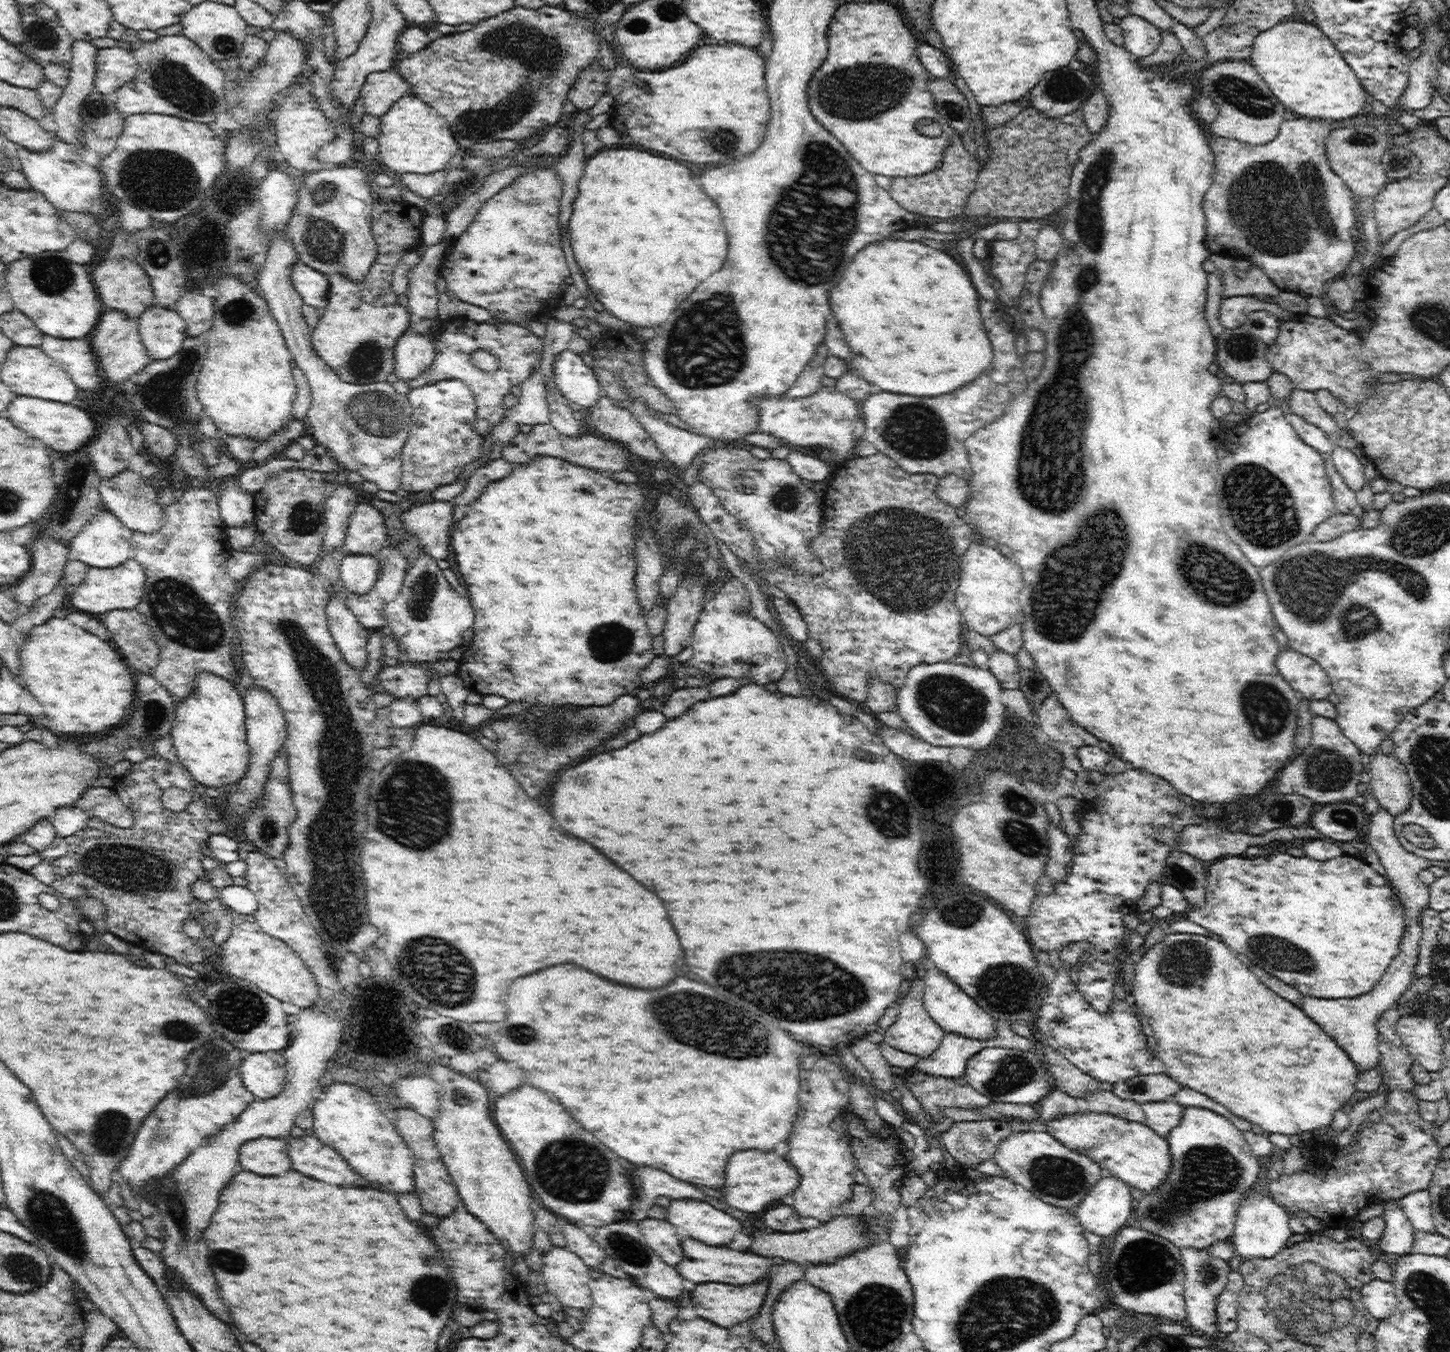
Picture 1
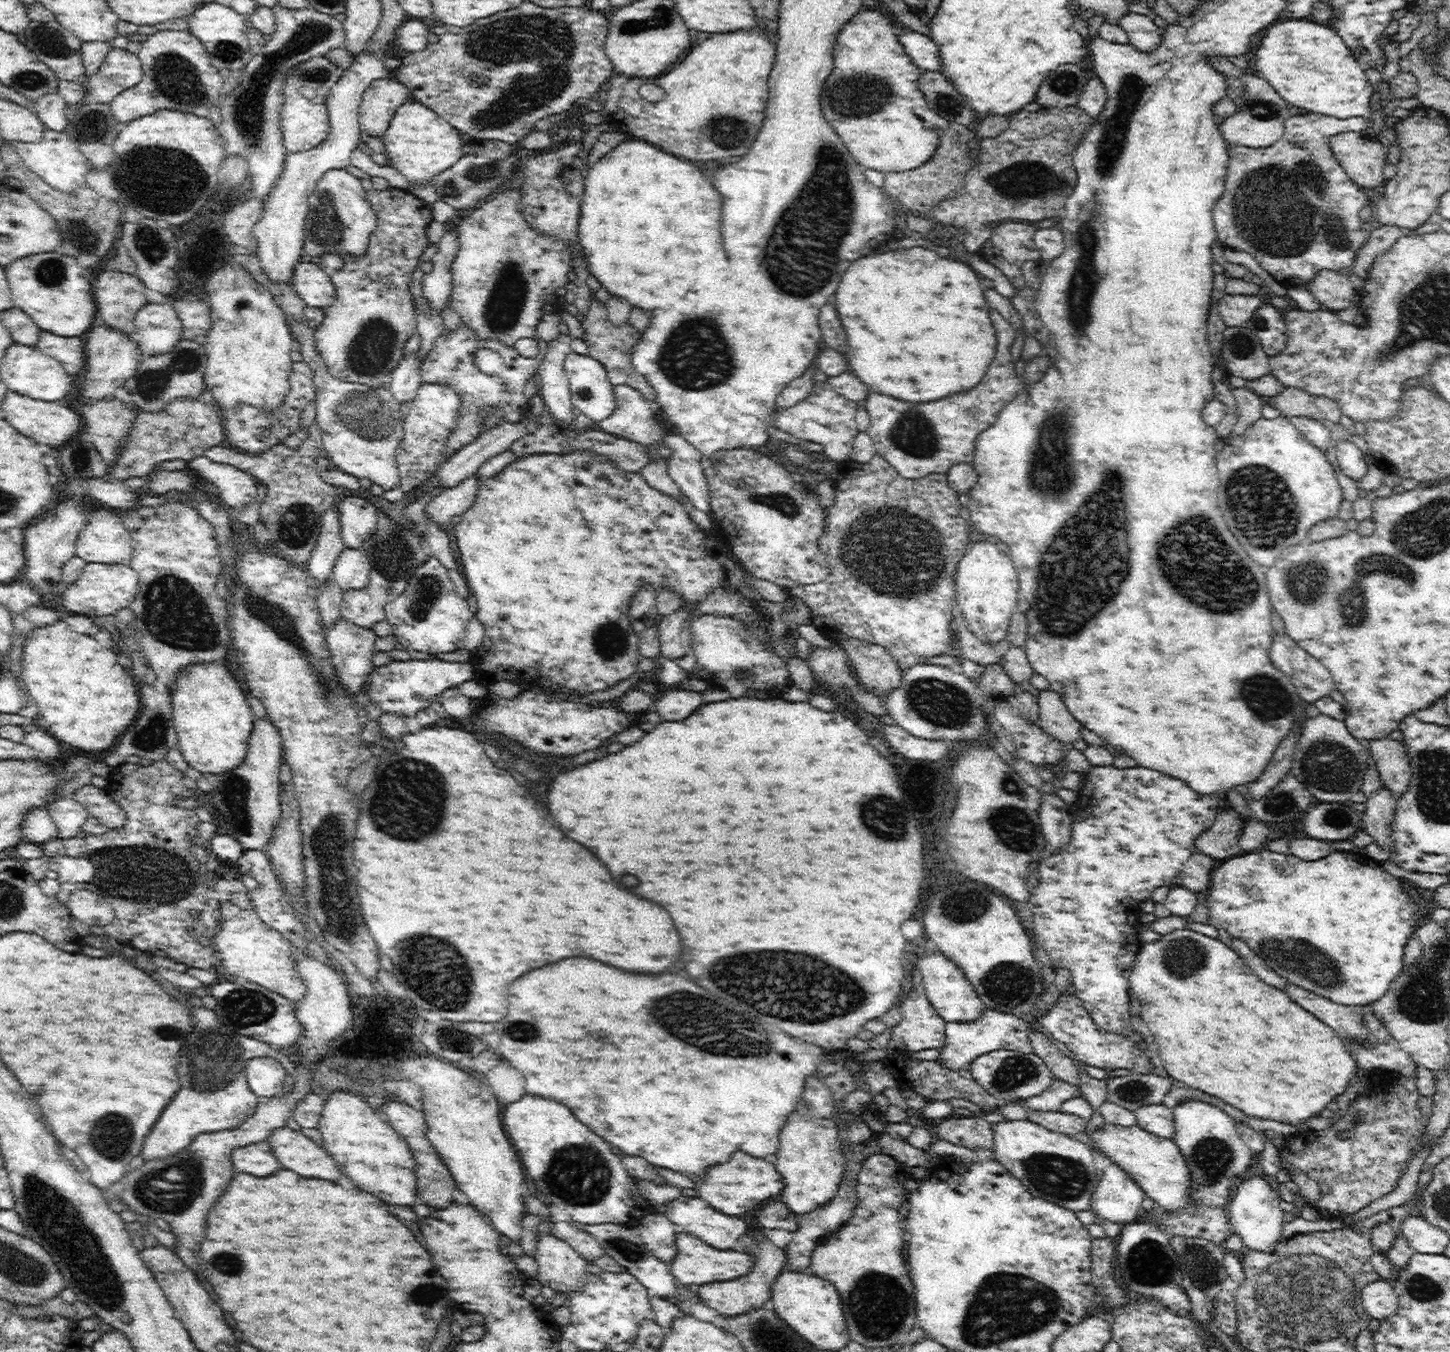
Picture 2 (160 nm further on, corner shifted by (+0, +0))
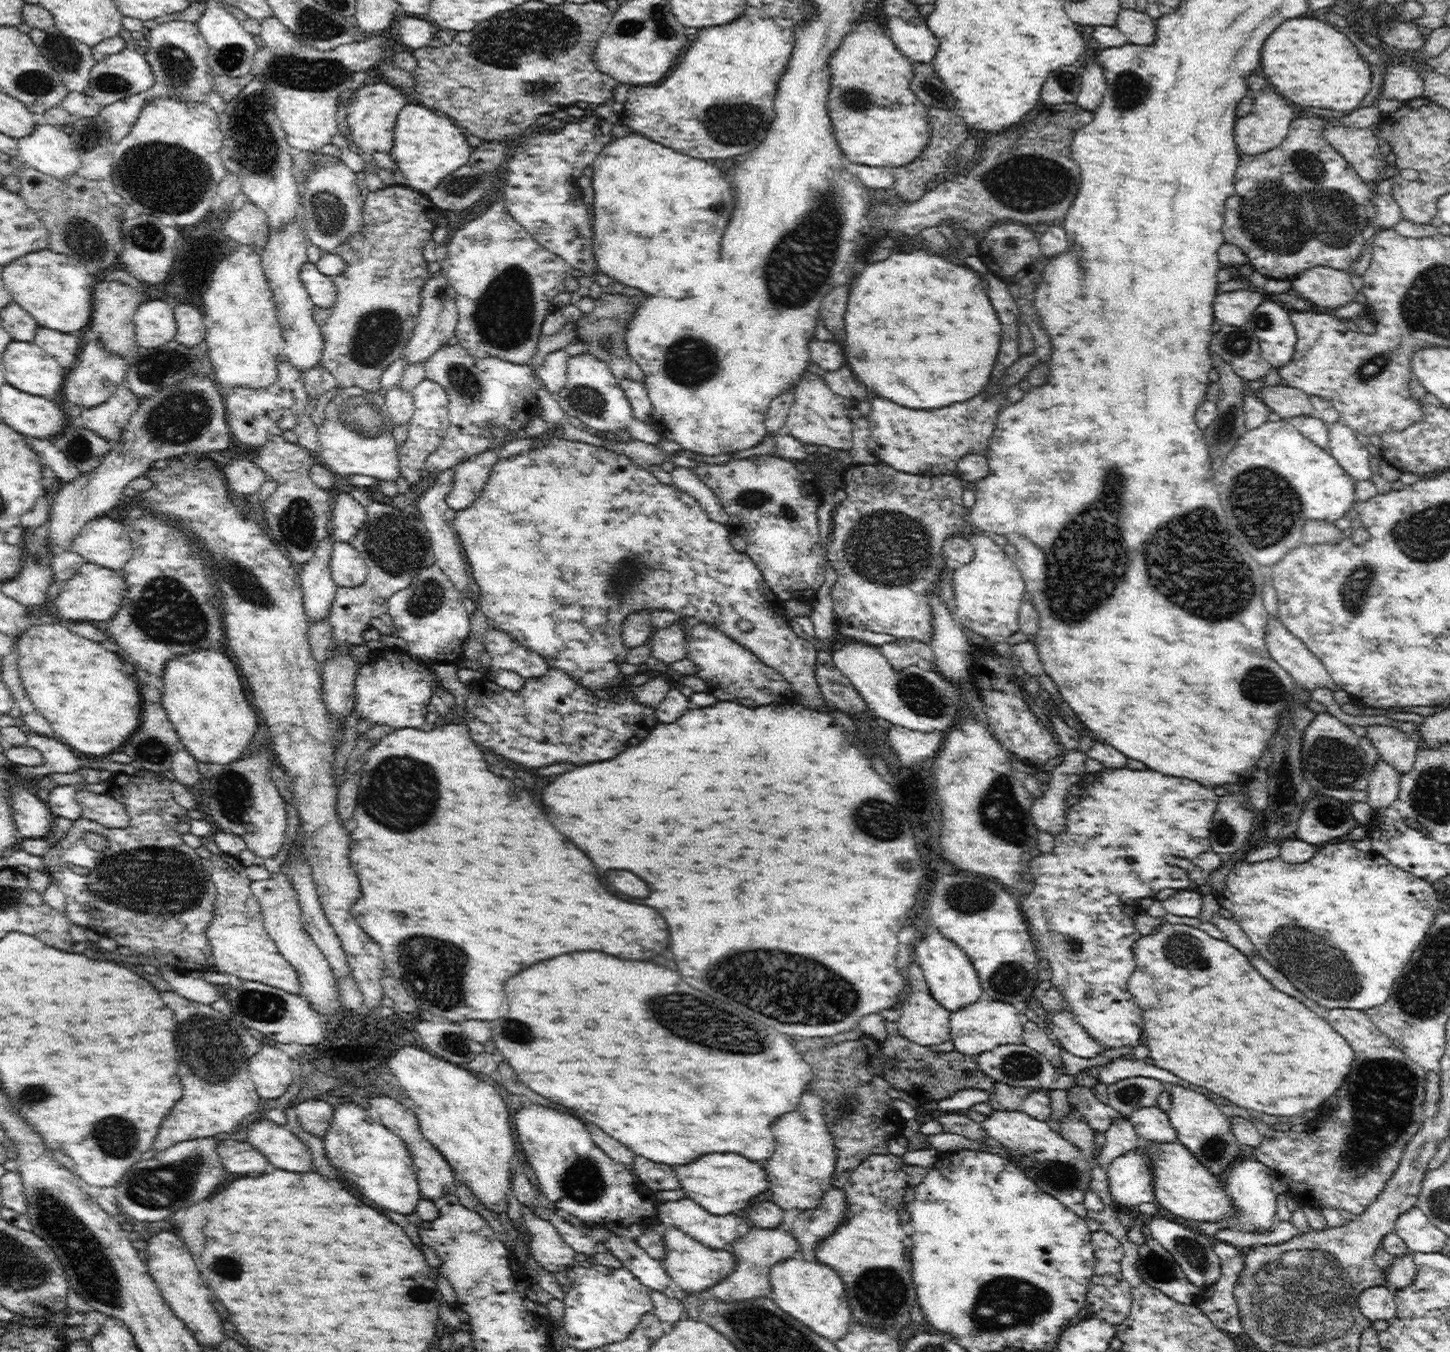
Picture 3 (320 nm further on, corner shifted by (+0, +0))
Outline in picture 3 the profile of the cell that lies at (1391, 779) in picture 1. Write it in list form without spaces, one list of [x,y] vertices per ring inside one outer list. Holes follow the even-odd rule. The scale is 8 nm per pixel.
[[[1369,725],[1367,728],[1368,739],[1388,765],[1392,765],[1400,774],[1407,773],[1414,766],[1419,744],[1413,734],[1385,725]]]

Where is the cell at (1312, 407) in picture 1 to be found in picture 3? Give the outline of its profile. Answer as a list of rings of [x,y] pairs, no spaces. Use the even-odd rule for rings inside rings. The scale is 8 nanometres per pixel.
[[[1285,384],[1264,385],[1254,392],[1271,412],[1276,412],[1281,418],[1292,418],[1298,415],[1311,415],[1314,412],[1311,395],[1298,388]]]

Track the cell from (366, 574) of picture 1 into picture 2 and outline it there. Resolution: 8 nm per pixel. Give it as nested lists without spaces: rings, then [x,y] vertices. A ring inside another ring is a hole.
[[[346,547],[336,559],[333,568],[333,582],[342,588],[360,590],[369,585],[371,564],[367,554],[360,549]]]

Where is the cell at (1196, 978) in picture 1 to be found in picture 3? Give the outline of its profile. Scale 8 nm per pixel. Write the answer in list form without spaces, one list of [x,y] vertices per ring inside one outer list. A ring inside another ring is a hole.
[[[1163,920],[1159,928],[1153,930],[1151,934],[1141,936],[1134,947],[1136,970],[1130,975],[1127,985],[1133,999],[1143,1010],[1142,1025],[1144,1025],[1144,1042],[1149,1047],[1150,1057],[1154,1060],[1154,1064],[1158,1068],[1162,1068],[1175,1074],[1184,1080],[1185,1085],[1192,1084],[1208,1088],[1210,1092],[1220,1094],[1227,1098],[1231,1104],[1238,1105],[1242,1108],[1252,1108],[1252,1110],[1260,1110],[1255,1114],[1273,1114],[1274,1116],[1302,1116],[1302,1112],[1306,1110],[1314,1110],[1316,1106],[1320,1106],[1326,1098],[1330,1098],[1338,1086],[1344,1082],[1346,1074],[1350,1072],[1350,1064],[1354,1060],[1354,1052],[1352,1048],[1346,1044],[1346,1040],[1330,1026],[1329,1022],[1322,1020],[1318,1014],[1314,1014],[1310,1008],[1306,1008],[1302,1002],[1298,1002],[1296,998],[1274,990],[1272,984],[1268,980],[1264,980],[1254,966],[1250,964],[1250,960],[1240,954],[1240,950],[1236,950],[1234,946],[1230,946],[1226,940],[1218,940],[1213,936],[1206,934],[1198,927],[1192,927],[1186,924],[1172,924]]]

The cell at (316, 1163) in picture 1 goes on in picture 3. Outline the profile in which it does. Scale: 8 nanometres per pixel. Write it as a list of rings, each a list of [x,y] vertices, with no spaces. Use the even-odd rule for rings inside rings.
[[[260,1119],[249,1125],[246,1140],[254,1149],[262,1152],[270,1164],[282,1170],[306,1172],[312,1166],[308,1146],[284,1125]]]

